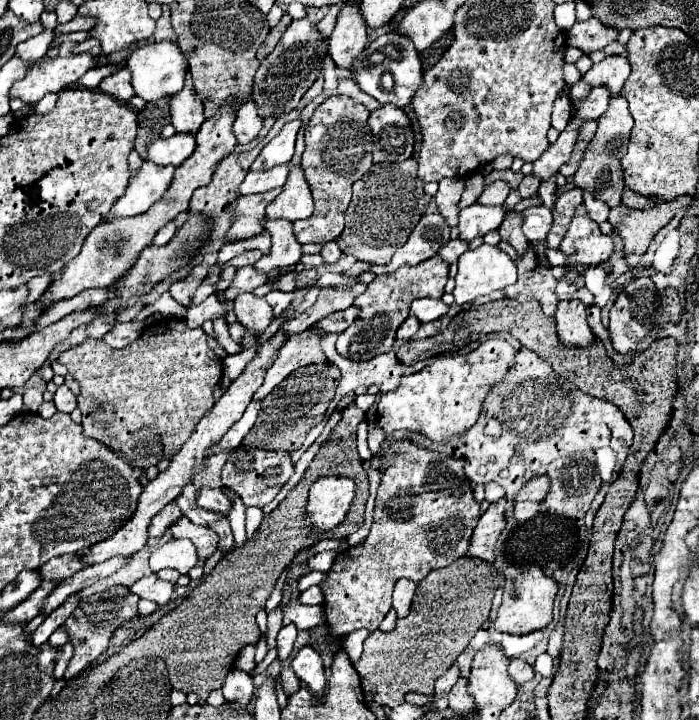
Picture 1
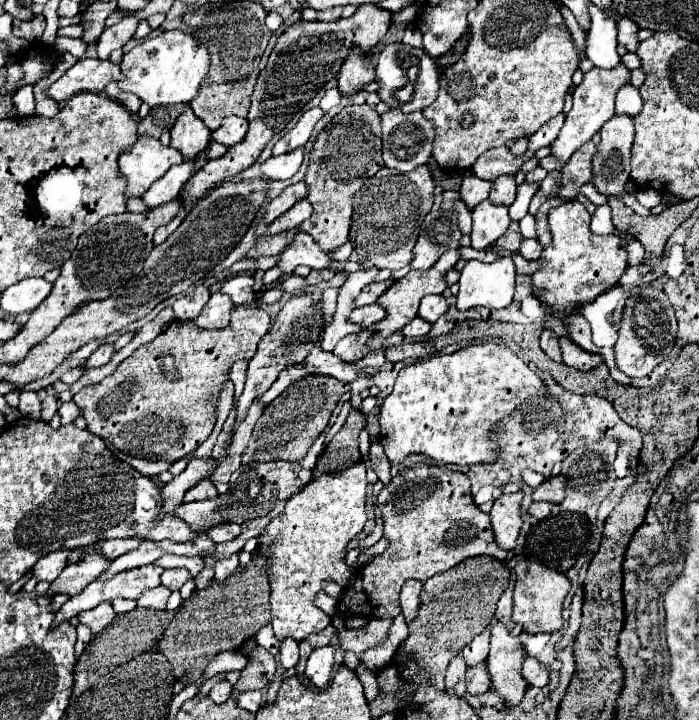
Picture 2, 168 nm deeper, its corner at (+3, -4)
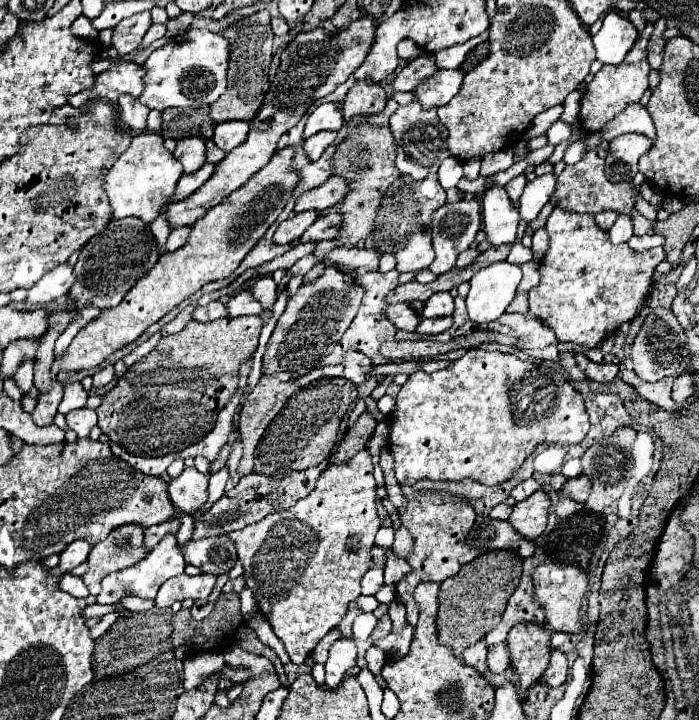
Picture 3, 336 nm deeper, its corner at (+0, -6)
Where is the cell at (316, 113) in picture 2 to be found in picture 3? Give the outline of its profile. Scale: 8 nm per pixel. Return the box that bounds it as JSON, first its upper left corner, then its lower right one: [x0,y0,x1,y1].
[305,102,343,138]

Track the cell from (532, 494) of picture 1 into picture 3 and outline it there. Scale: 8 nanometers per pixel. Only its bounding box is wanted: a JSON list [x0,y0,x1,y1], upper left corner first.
[559,476,589,502]

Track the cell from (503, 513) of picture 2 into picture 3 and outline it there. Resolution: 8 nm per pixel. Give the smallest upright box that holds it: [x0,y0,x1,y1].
[509,490,551,540]

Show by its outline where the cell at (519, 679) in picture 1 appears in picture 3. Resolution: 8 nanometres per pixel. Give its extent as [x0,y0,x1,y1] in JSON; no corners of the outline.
[543,650,567,686]

